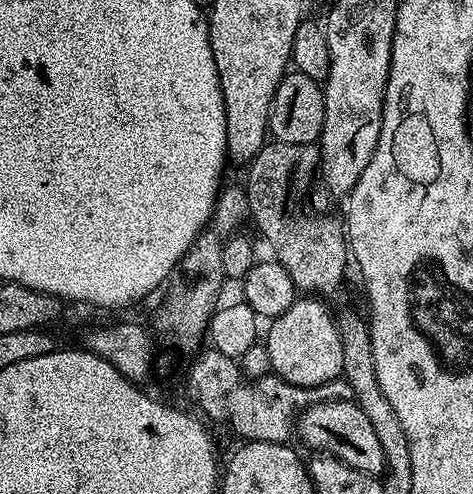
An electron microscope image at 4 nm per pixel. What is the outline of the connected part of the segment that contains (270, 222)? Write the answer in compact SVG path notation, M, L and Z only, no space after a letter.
M275 140L265 141L258 156L254 156L254 160L246 166L248 170L246 191L251 221L256 221L261 236L272 245L272 250L276 253L273 254L275 261L280 262L282 268L286 268L297 291L308 296L328 296L324 294L334 293L344 278L344 269L350 266L348 239L341 223L339 226L334 219L327 218L324 214L316 214L313 218L308 218L307 212L304 211L304 197L307 196L312 181L317 181L319 168L320 148L317 143L286 144Z

